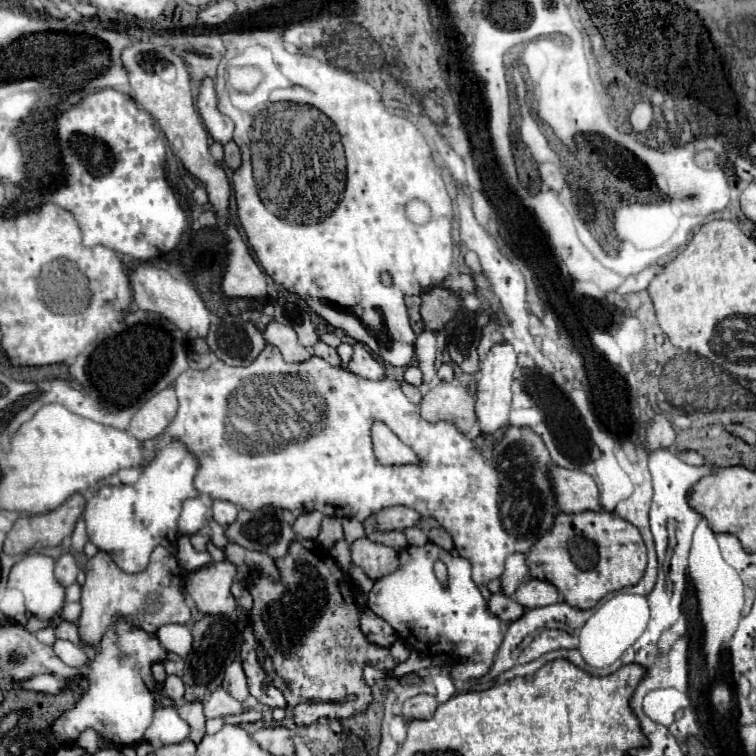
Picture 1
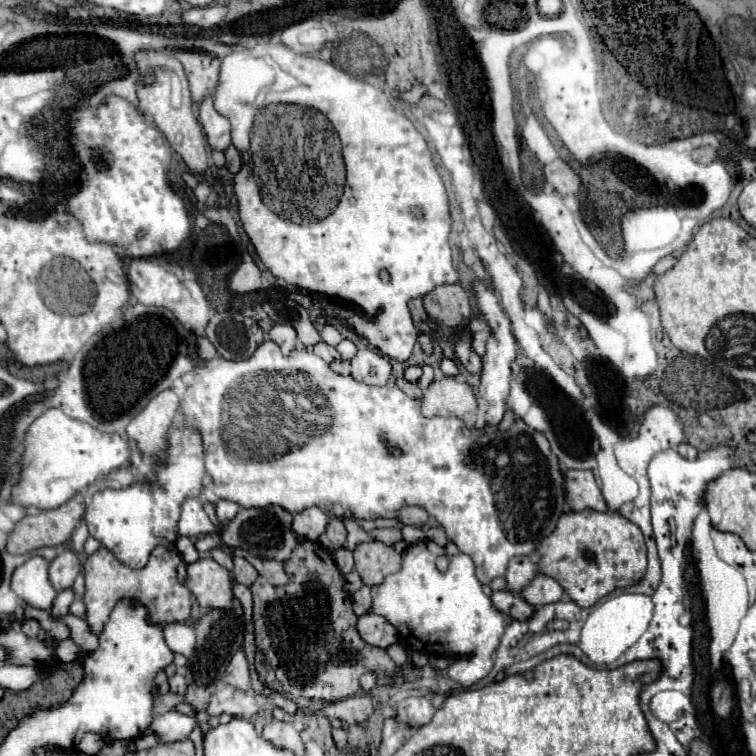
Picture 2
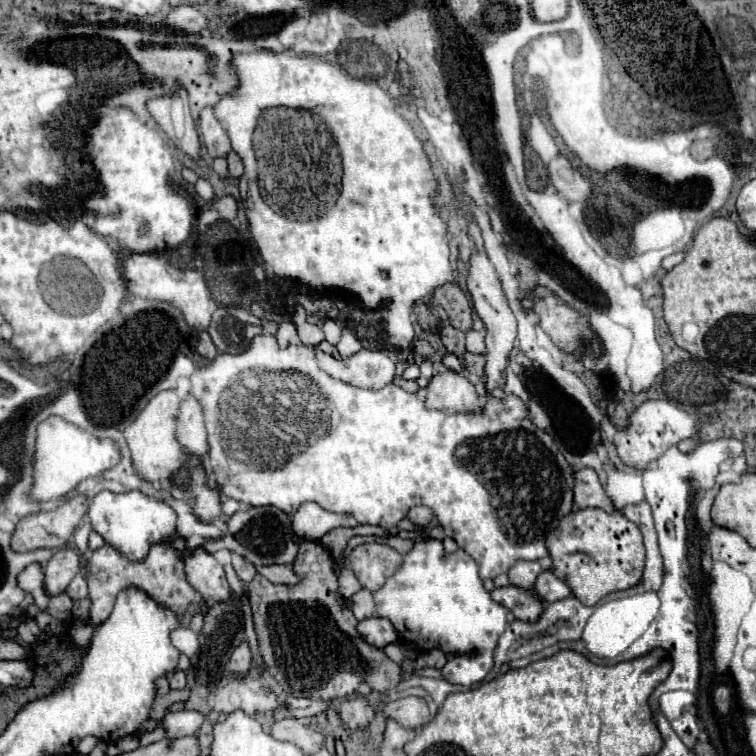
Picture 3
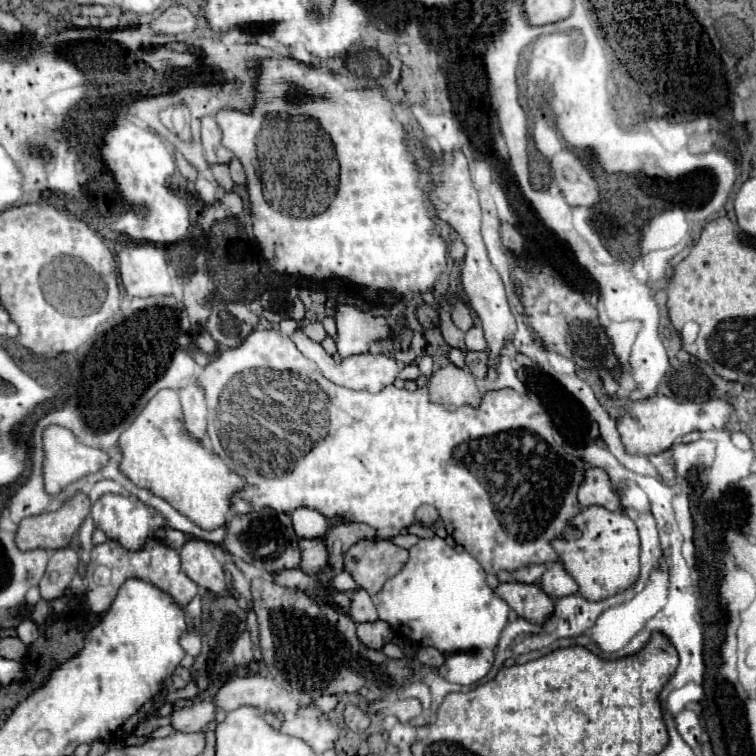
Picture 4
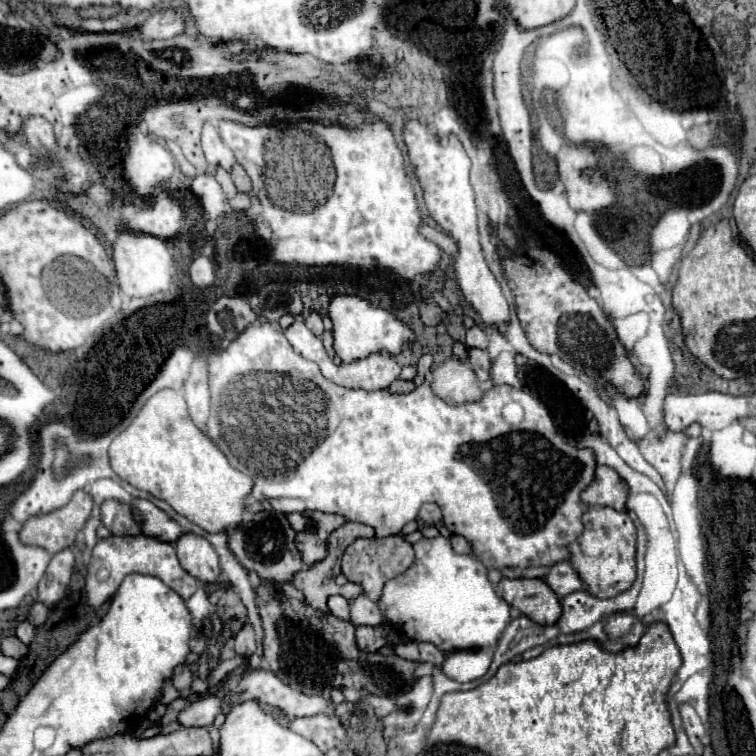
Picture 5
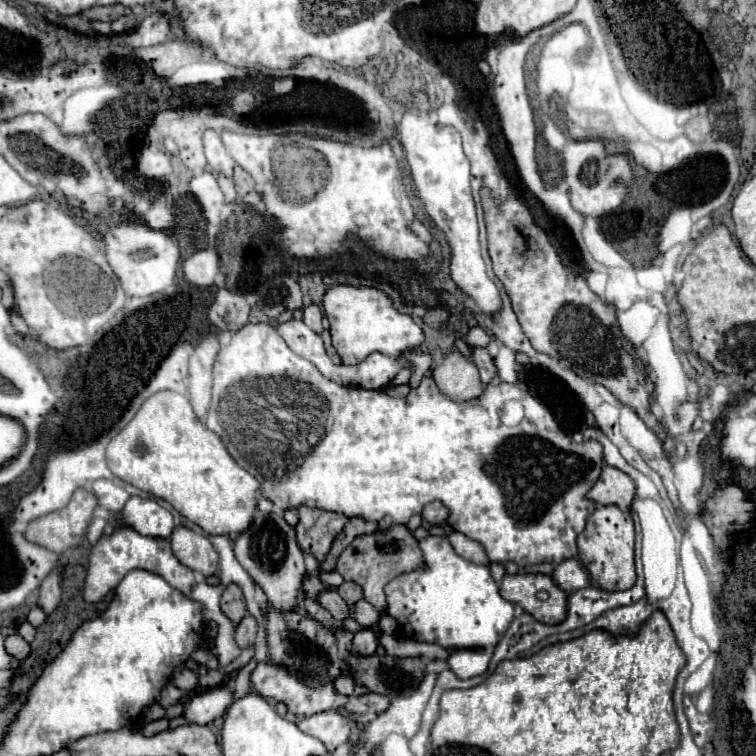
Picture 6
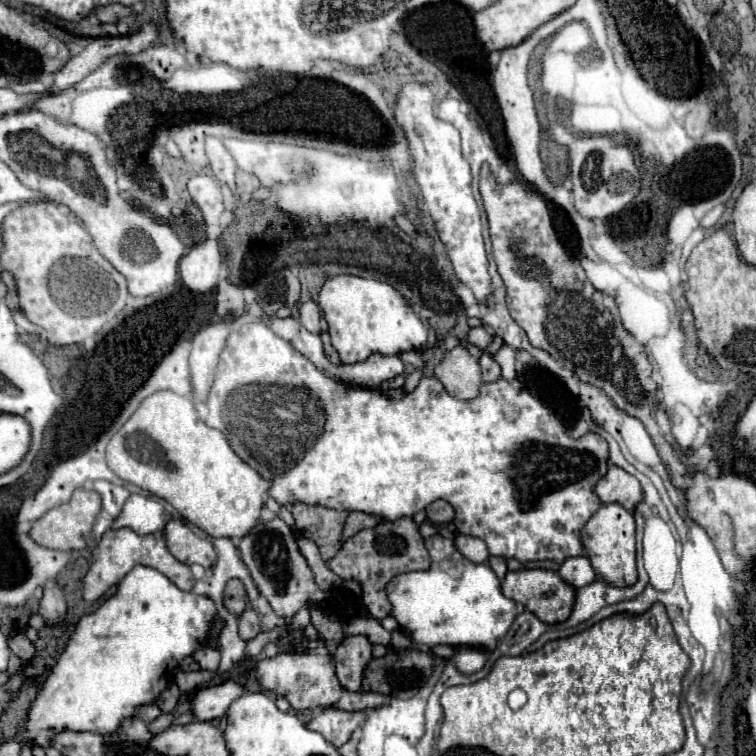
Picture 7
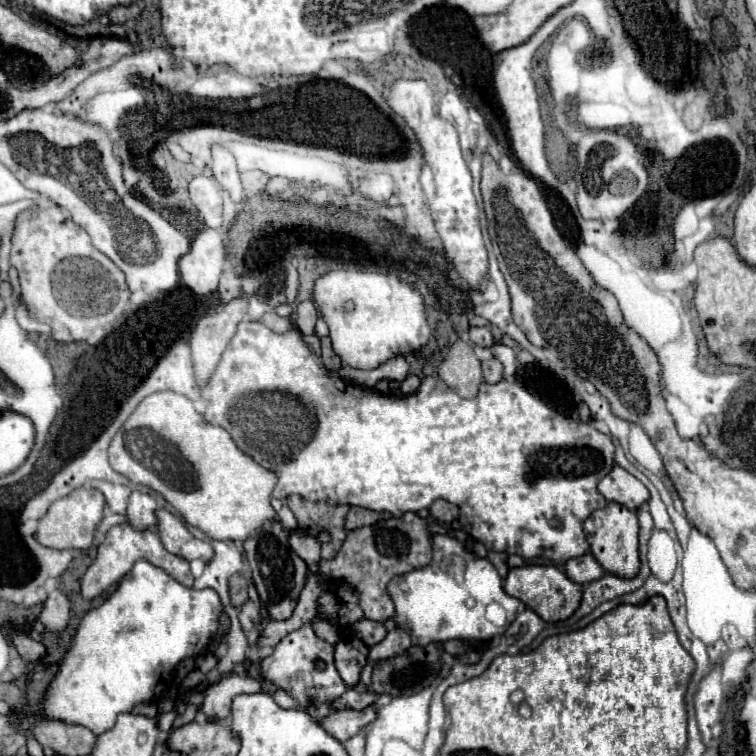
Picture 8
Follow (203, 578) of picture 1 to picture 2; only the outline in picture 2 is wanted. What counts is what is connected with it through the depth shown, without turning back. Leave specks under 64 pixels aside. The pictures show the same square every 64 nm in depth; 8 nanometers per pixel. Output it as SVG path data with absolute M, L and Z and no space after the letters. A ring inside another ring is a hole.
M198 558L188 564L186 586L196 596L200 608L230 608L232 584L228 570L212 558Z

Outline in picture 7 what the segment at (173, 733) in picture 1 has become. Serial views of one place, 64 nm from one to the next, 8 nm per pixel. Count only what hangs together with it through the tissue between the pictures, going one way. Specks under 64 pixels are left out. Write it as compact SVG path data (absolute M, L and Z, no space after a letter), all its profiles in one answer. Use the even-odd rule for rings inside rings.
M226 680L216 686L208 686L198 690L196 700L194 700L194 716L198 720L214 720L222 718L230 704L248 692L248 686L236 682L236 680Z

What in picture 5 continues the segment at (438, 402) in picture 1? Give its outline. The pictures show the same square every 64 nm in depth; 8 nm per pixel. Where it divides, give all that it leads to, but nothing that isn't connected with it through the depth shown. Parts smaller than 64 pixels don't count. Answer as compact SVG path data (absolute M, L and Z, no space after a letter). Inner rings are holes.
M456 356L448 358L444 364L432 370L432 390L438 398L448 404L476 402L482 396L478 378L468 362L458 360Z

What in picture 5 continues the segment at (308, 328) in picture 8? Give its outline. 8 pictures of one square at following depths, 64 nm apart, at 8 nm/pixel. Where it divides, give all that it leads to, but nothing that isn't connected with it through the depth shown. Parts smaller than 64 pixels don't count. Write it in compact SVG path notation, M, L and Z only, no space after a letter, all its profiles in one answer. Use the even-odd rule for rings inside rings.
M310 312L310 316L306 318L306 326L316 334L316 336L322 336L324 328L322 328L322 316L318 312Z

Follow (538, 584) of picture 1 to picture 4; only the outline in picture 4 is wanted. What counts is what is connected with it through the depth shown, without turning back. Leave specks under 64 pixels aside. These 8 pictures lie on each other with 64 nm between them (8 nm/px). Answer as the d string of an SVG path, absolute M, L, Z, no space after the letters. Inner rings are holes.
M554 562L552 568L548 568L548 570L544 572L540 586L542 586L544 592L546 592L548 596L552 596L554 600L578 592L578 584L576 584L574 578L564 570L564 564L562 564L562 562Z

